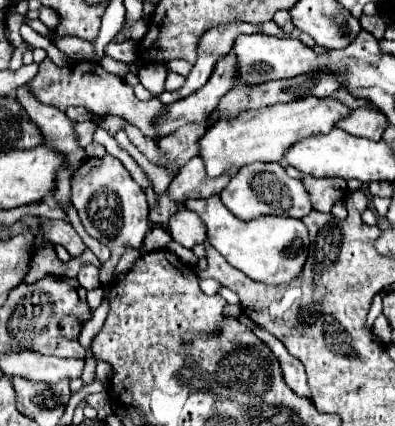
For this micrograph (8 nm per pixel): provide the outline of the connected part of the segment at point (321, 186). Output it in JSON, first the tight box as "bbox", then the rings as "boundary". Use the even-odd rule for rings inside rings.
{"bbox":[286,166,346,212],"boundary":[[[288,166],[286,172],[290,178],[298,178],[304,184],[304,188],[310,194],[314,210],[330,212],[336,200],[342,200],[346,196],[346,180],[342,178],[314,178],[314,176],[302,174],[292,166]]]}

